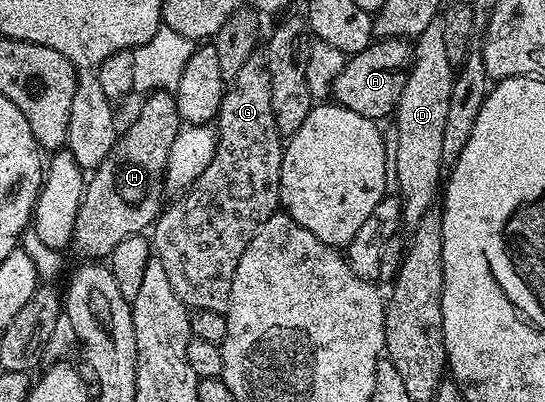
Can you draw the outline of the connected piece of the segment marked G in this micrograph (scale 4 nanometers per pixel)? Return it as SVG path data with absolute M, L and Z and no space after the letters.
M253 54L225 87L220 115L214 127L216 153L210 166L202 170L191 188L179 198L173 199L176 201L172 205L169 203L161 211L151 229L150 237L152 236L152 244L156 247L155 259L162 262L174 294L178 294L178 298L189 310L227 313L234 270L238 270L238 262L246 246L250 246L250 238L254 238L258 226L262 226L262 222L266 222L266 218L273 216L281 207L280 171L284 144L274 122L270 70L263 55Z

